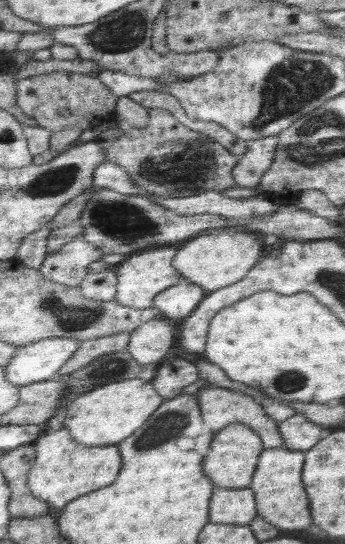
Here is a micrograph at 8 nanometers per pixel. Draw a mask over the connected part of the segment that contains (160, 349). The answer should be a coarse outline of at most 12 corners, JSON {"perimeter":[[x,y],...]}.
{"perimeter":[[153,318],[131,332],[127,351],[140,365],[160,363],[178,321]]}

